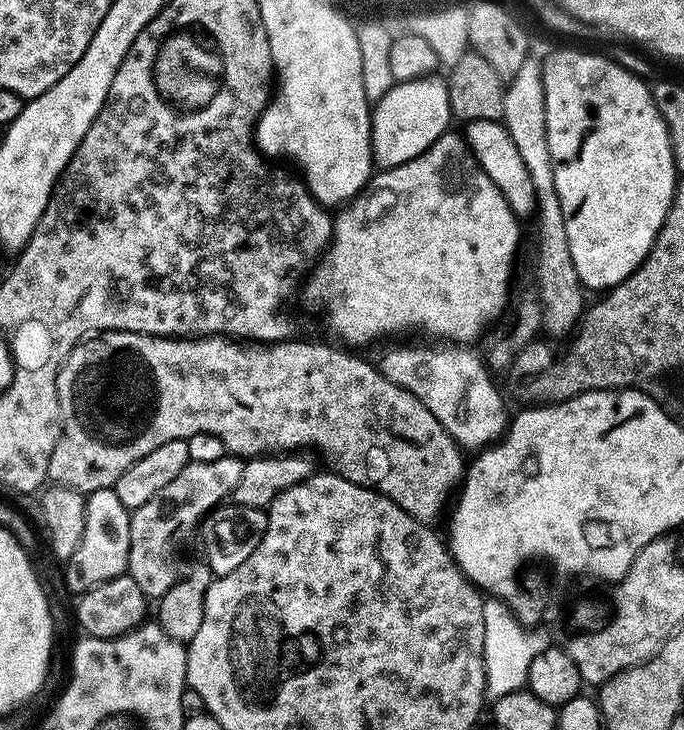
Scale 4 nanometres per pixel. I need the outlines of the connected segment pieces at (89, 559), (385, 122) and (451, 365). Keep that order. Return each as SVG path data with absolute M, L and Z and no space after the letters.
M115 487L94 490L87 493L86 499L88 505L82 542L78 542L78 550L74 550L74 554L63 565L64 584L73 594L89 592L94 586L110 582L110 578L118 578L128 571L132 512L122 506Z
M433 74L431 76L423 76L417 80L401 80L399 82L393 83L392 89L381 98L380 101L375 101L374 107L372 108L372 150L374 153L374 164L377 169L383 170L385 168L393 168L394 166L402 166L402 162L410 162L418 154L422 154L429 148L429 146L436 141L437 138L443 132L449 131L450 125L448 123L453 123L454 117L452 111L450 110L450 94L448 93L448 85L443 79L439 80L439 75Z
M400 342L389 343L392 345L378 359L380 373L390 378L390 382L402 386L402 390L418 397L461 449L483 450L504 435L510 423L510 411L504 405L492 381L493 373L481 353L479 356L471 347L455 342L441 343L440 349L436 349L437 345L432 342L396 343Z

